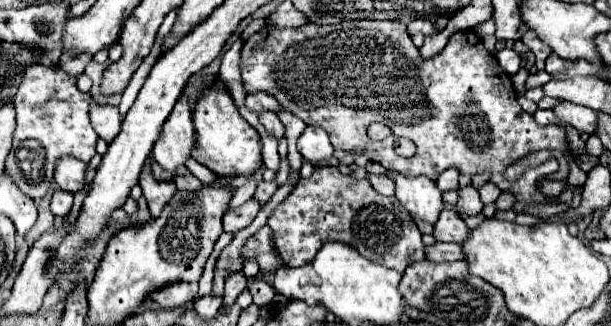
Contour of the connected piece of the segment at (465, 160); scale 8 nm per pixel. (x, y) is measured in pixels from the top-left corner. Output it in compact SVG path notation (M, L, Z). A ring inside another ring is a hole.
M343 21L337 25L307 23L297 29L275 29L271 25L265 25L241 49L241 75L247 93L269 93L285 109L301 117L307 125L317 125L325 129L335 151L353 153L361 147L365 149L367 159L377 161L385 169L401 171L403 175L411 177L427 175L433 181L445 169L455 165L465 175L489 173L491 181L499 185L501 191L511 189L526 203L558 203L558 197L545 197L536 187L539 177L553 175L557 171L557 159L549 159L533 169L527 169L513 183L507 183L503 173L511 163L527 157L533 151L561 149L567 159L573 156L569 152L571 149L565 137L565 129L559 125L539 125L535 123L533 115L521 109L511 77L483 47L483 41L475 35L475 31L455 31L441 53L431 59L423 59L409 37L405 23L401 21ZM369 119L379 119L387 123L393 135L383 139L381 143L371 141L365 135L365 121ZM397 137L411 139L417 145L417 153L409 159L399 157L393 151L393 143Z

